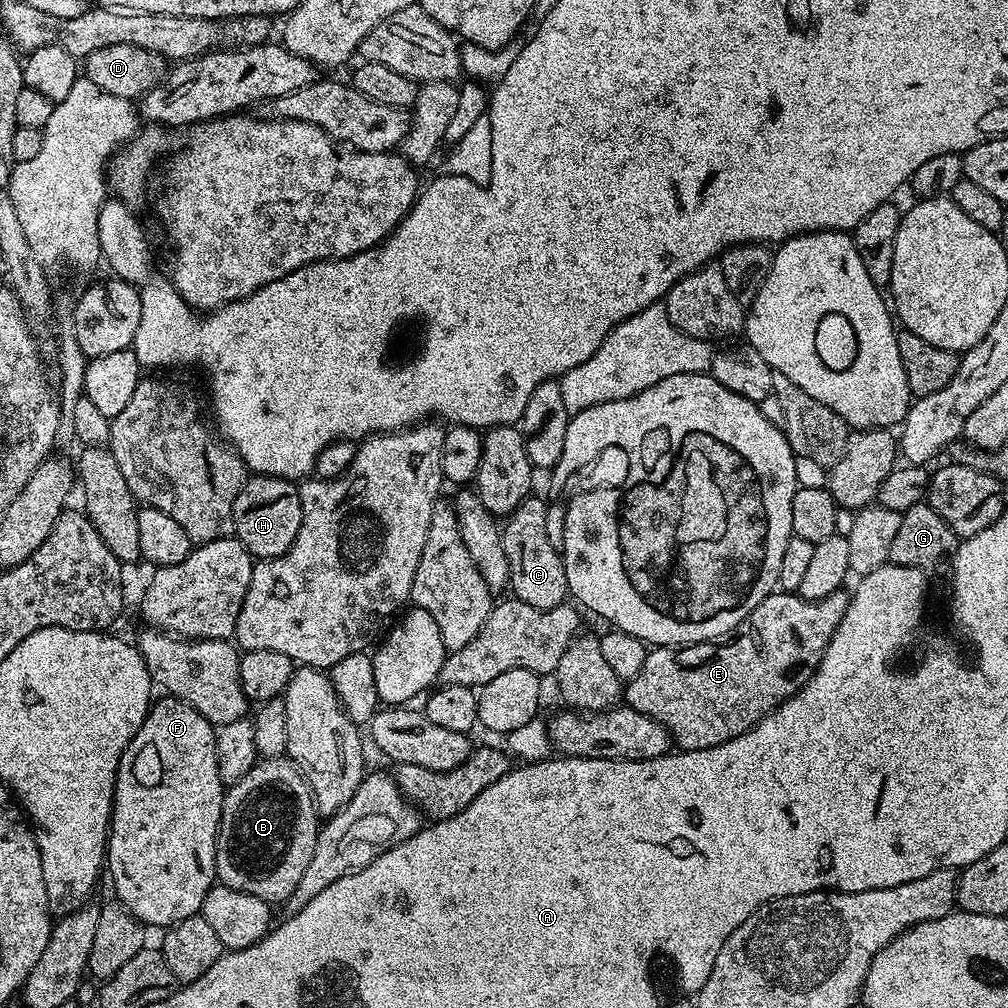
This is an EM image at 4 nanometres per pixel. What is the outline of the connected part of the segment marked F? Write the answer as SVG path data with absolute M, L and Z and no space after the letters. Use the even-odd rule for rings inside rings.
M165 695L164 700L157 699L148 709L148 717L144 725L134 734L134 738L124 750L124 756L116 771L116 792L112 795L112 822L108 830L108 846L106 849L106 872L112 875L112 888L116 891L115 899L124 905L130 915L145 926L167 929L173 924L197 915L206 898L206 894L214 887L216 880L216 835L220 829L222 806L226 786L218 770L218 754L216 753L216 728L194 706Z

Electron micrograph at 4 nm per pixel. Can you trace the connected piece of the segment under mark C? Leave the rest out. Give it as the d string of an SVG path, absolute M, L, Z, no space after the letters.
M529 494L512 515L503 521L504 549L510 562L510 592L515 599L526 602L538 610L557 608L569 599L564 558L559 547L552 545L548 533L548 504L536 494Z

